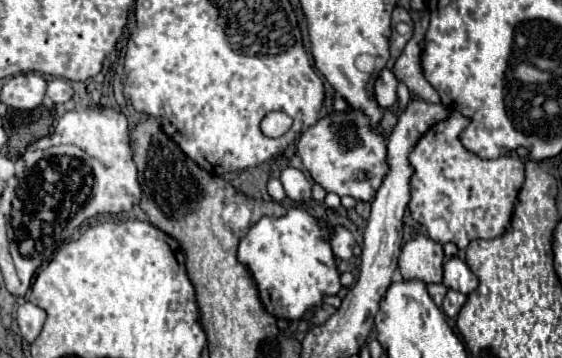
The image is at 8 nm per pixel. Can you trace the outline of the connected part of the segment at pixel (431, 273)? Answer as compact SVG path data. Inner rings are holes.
M418 235L402 247L398 269L404 281L422 281L422 283L442 283L442 263L444 251L442 245L430 237Z

